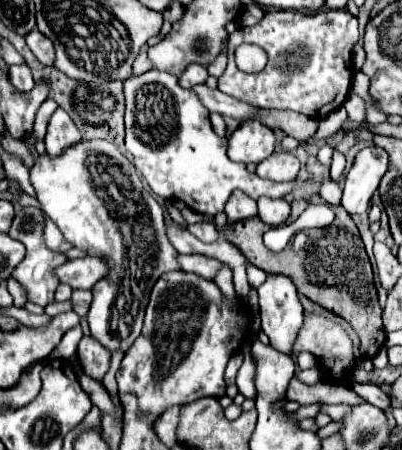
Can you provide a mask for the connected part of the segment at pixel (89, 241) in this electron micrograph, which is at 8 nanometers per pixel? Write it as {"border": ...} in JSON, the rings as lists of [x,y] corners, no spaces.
{"border":[[[92,140],[68,148],[58,158],[40,156],[30,170],[42,212],[60,228],[64,238],[88,256],[104,258],[108,276],[92,288],[88,326],[106,350],[126,352],[140,336],[152,286],[170,270],[180,270],[176,250],[166,238],[160,204],[142,184],[136,168],[110,142]]]}

